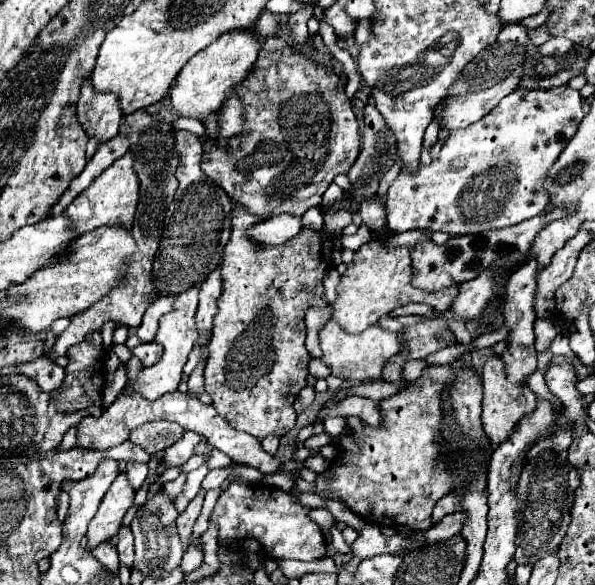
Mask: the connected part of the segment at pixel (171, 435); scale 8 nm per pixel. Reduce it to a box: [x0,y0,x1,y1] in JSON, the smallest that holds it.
[130,421,184,455]

